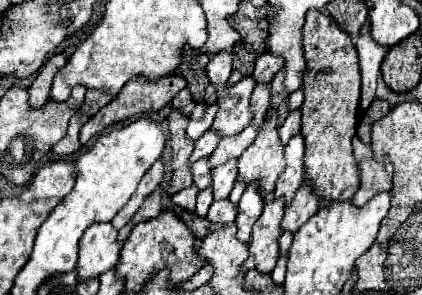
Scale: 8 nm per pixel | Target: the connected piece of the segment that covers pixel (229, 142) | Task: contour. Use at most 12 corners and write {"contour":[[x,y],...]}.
{"contour":[[254,123],[240,135],[222,137],[210,155],[210,167],[240,157],[260,127]]}

